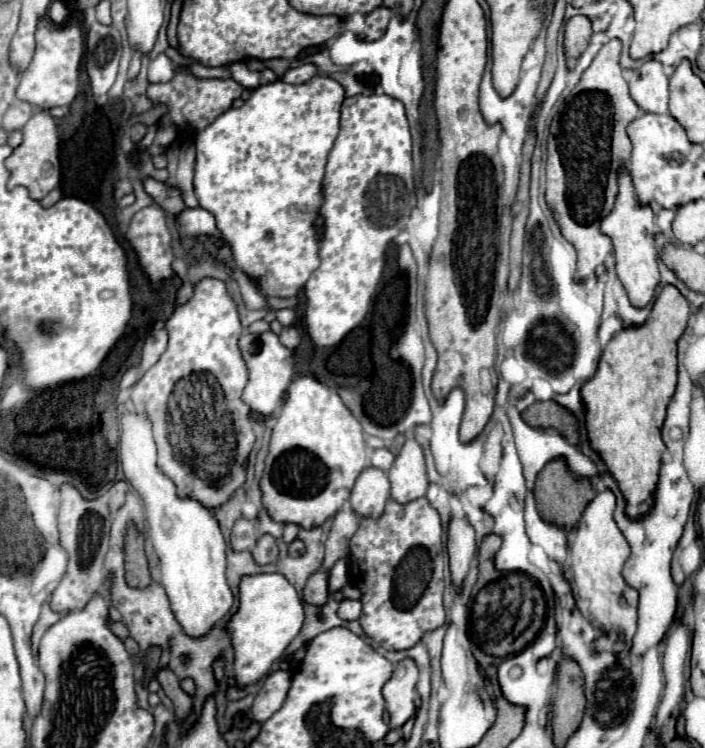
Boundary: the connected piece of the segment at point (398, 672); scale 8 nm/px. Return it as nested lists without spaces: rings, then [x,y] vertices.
[[[405,657],[397,663],[391,679],[383,687],[383,697],[387,711],[391,713],[391,727],[401,727],[415,713],[415,685],[419,679],[417,663],[411,657]]]

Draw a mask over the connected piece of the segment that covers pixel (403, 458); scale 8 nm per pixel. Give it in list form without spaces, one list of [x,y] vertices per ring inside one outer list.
[[[413,437],[405,441],[401,453],[395,457],[393,467],[389,469],[389,481],[391,497],[399,503],[409,503],[427,493],[429,479],[425,469],[425,457],[421,445]]]

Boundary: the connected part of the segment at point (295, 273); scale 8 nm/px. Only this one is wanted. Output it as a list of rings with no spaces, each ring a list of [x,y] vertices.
[[[323,75],[301,85],[283,81],[267,83],[253,89],[251,97],[239,109],[231,107],[195,137],[197,159],[193,187],[199,205],[215,217],[217,229],[231,247],[237,267],[267,295],[295,297],[309,275],[319,267],[313,221],[321,205],[321,181],[327,153],[339,133],[339,107],[343,99],[343,87],[335,79]]]

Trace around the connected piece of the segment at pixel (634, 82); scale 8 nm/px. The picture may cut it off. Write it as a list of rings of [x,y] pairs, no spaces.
[[[647,59],[639,69],[625,71],[629,79],[629,89],[633,101],[645,113],[667,113],[669,103],[669,79],[663,71],[663,65],[655,59]]]

